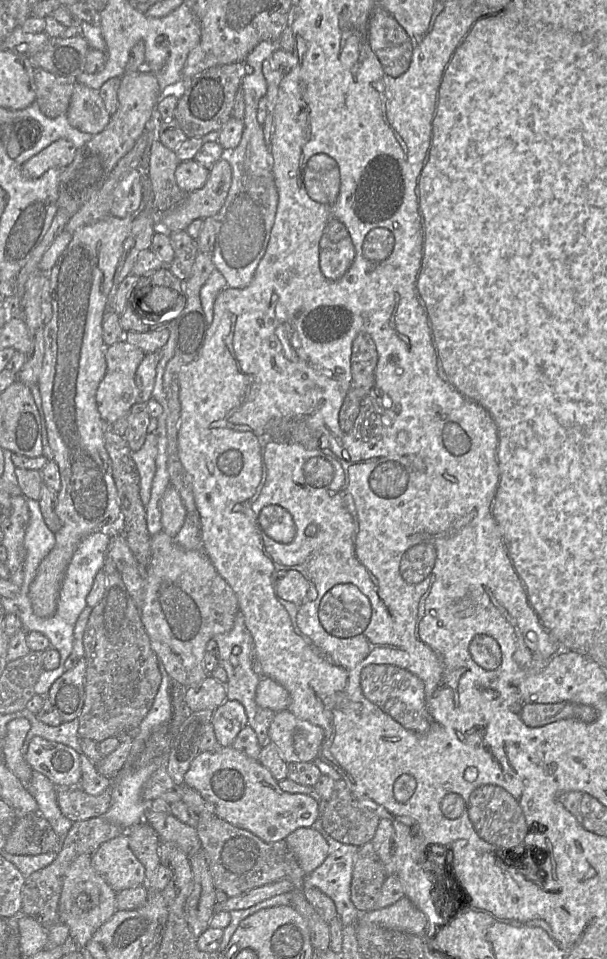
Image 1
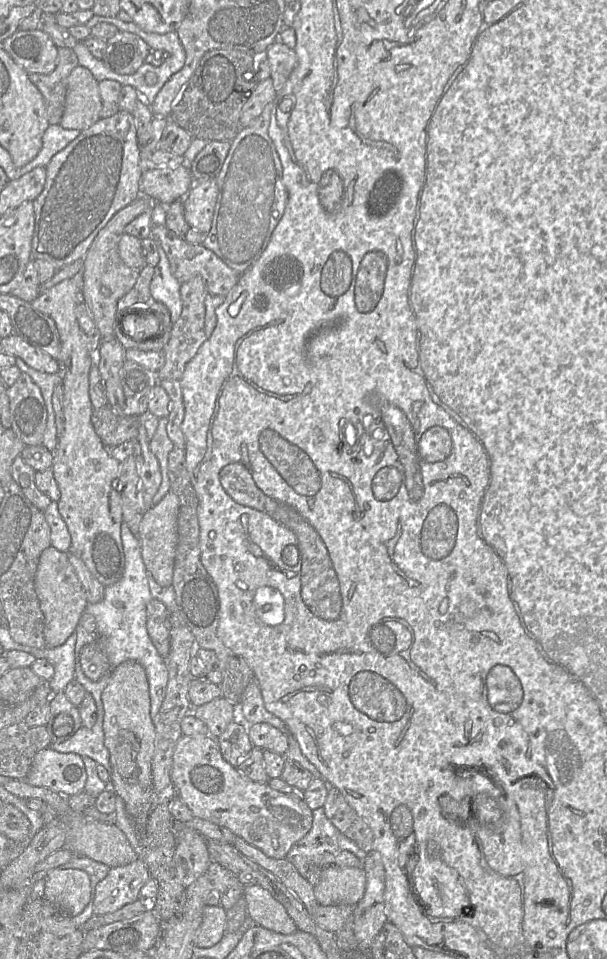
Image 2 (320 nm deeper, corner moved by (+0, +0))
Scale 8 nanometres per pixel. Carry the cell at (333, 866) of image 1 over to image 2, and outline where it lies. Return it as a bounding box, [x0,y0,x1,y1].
[286,808,342,877]

